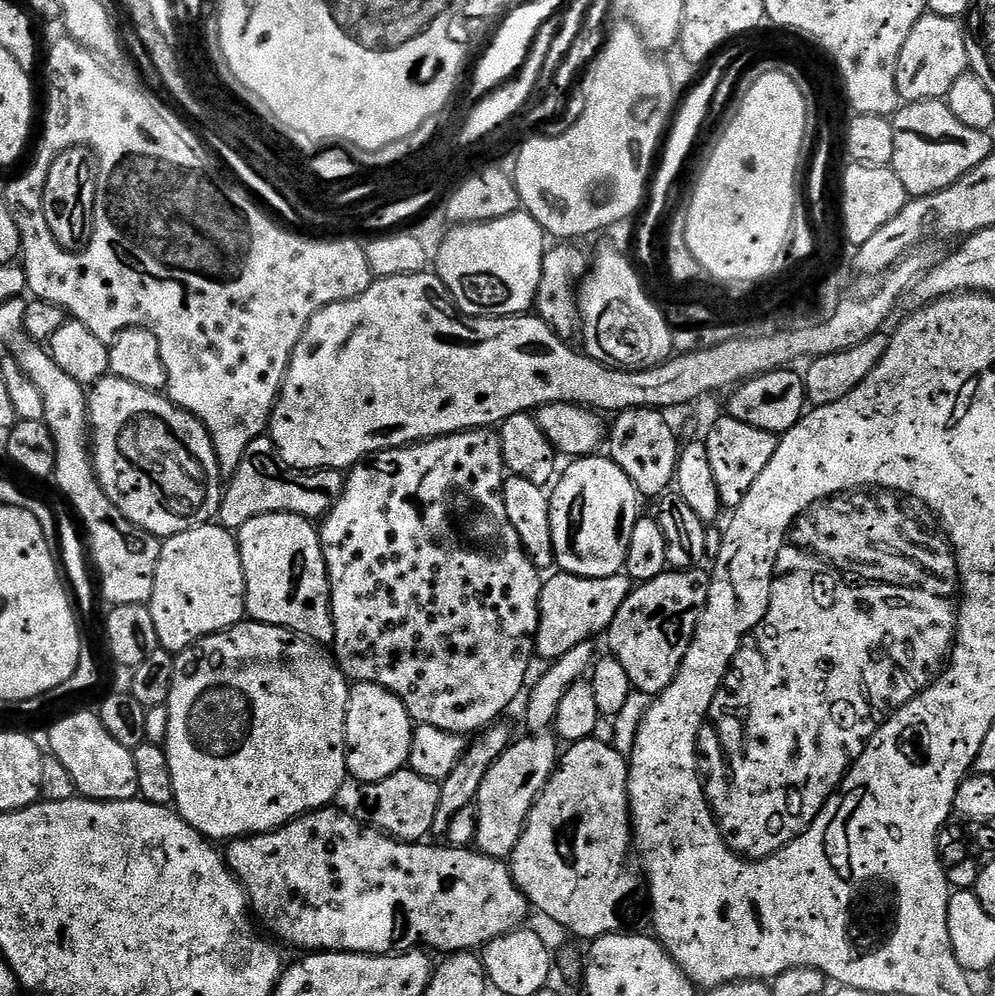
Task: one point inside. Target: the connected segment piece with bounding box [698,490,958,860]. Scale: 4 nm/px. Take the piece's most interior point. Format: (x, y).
(857, 623)

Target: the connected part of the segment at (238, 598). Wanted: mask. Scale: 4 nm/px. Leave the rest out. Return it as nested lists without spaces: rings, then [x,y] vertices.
[[[216,522],[203,524],[194,530],[167,537],[160,545],[150,609],[160,639],[159,647],[165,652],[185,652],[204,637],[213,636],[215,632],[225,632],[227,628],[232,628],[245,619],[248,591],[240,557],[240,545],[233,533],[231,536],[226,529],[219,528],[218,525]]]

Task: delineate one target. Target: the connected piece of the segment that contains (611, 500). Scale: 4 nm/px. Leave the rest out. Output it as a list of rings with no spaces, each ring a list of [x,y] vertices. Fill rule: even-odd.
[[[607,455],[581,456],[573,459],[569,464],[572,465],[565,472],[563,469],[559,473],[558,479],[555,481],[554,487],[550,492],[552,502],[550,506],[550,530],[554,538],[554,554],[556,555],[556,564],[558,565],[559,571],[569,572],[582,578],[610,578],[611,576],[619,576],[624,572],[624,563],[626,562],[626,554],[630,550],[630,533],[634,530],[634,522],[640,519],[642,515],[642,509],[640,509],[642,496],[637,492],[636,486],[630,477]]]

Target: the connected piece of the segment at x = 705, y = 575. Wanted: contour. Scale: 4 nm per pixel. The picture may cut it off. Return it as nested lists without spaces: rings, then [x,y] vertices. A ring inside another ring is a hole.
[[[669,570],[658,578],[637,583],[626,598],[626,602],[622,602],[622,610],[614,614],[614,622],[606,633],[607,651],[615,656],[618,662],[622,662],[622,667],[626,669],[635,691],[644,692],[655,698],[668,689],[670,682],[674,682],[686,658],[686,650],[690,650],[690,642],[706,610],[706,602],[710,594],[711,575],[707,571],[700,571],[704,570]]]

